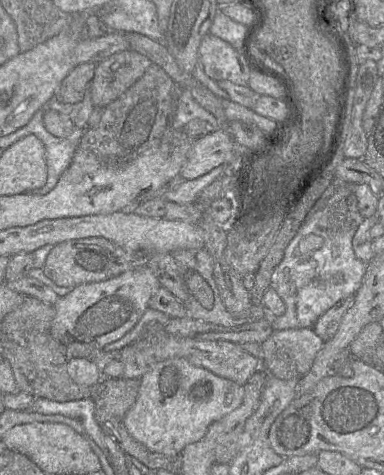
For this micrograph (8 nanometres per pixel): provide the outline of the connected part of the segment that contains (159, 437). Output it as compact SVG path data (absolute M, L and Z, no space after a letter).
M172 358L155 364L140 378L140 389L133 406L124 417L128 433L147 449L168 456L181 454L190 443L203 440L209 427L237 409L244 398L244 386L192 365L184 358Z

